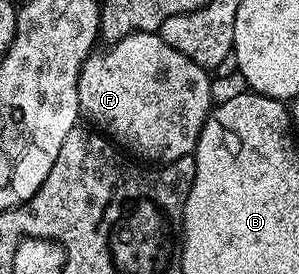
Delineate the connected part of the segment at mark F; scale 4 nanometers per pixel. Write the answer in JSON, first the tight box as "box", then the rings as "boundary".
{"box":[77,32,211,163],"boundary":[[[158,32],[131,33],[125,39],[114,42],[107,54],[92,52],[84,61],[79,72],[77,95],[79,111],[87,117],[96,130],[102,131],[116,146],[128,149],[128,154],[147,163],[170,163],[190,157],[195,152],[195,145],[211,114],[211,81],[208,70],[203,69],[193,59],[181,55]]]}

